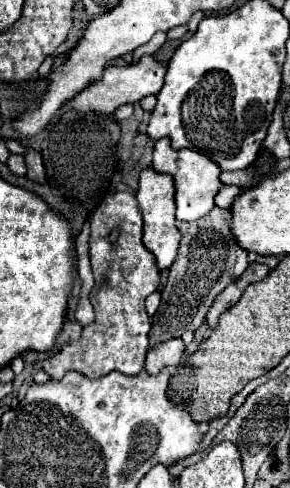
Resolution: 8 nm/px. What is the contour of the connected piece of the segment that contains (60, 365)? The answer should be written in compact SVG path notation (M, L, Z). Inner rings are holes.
M115 192L107 196L91 216L91 268L95 288L89 298L95 308L93 324L85 326L79 340L65 342L61 350L43 360L43 370L59 380L69 370L79 370L87 378L99 378L117 370L121 374L137 374L145 366L149 346L149 316L145 312L145 298L159 286L159 270L153 254L141 242L141 210L137 198L129 192ZM117 230L117 244L111 242L111 232Z

